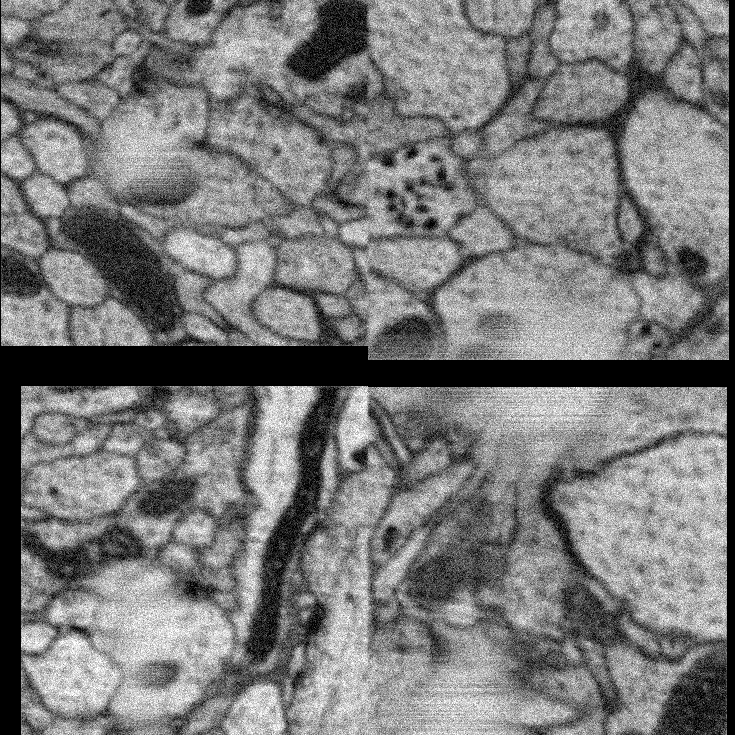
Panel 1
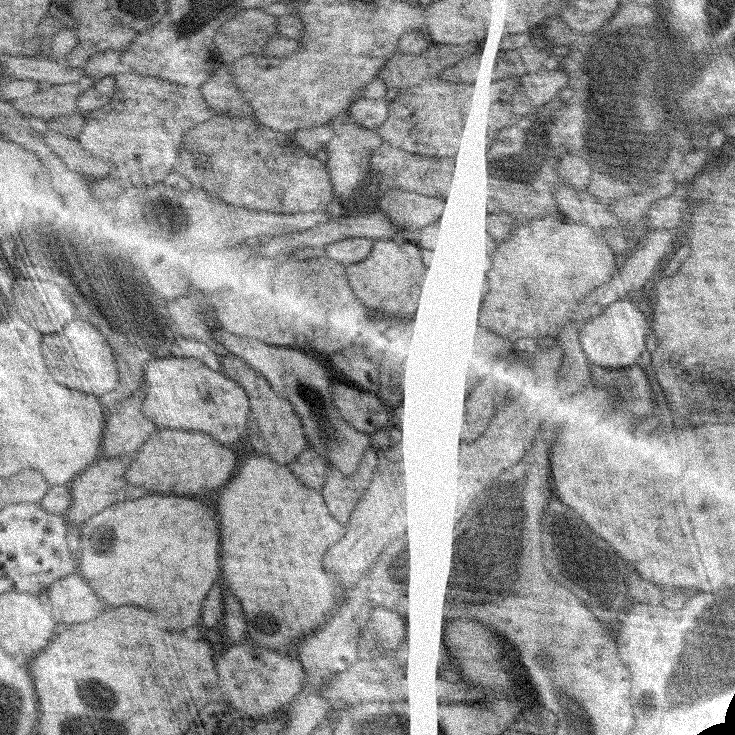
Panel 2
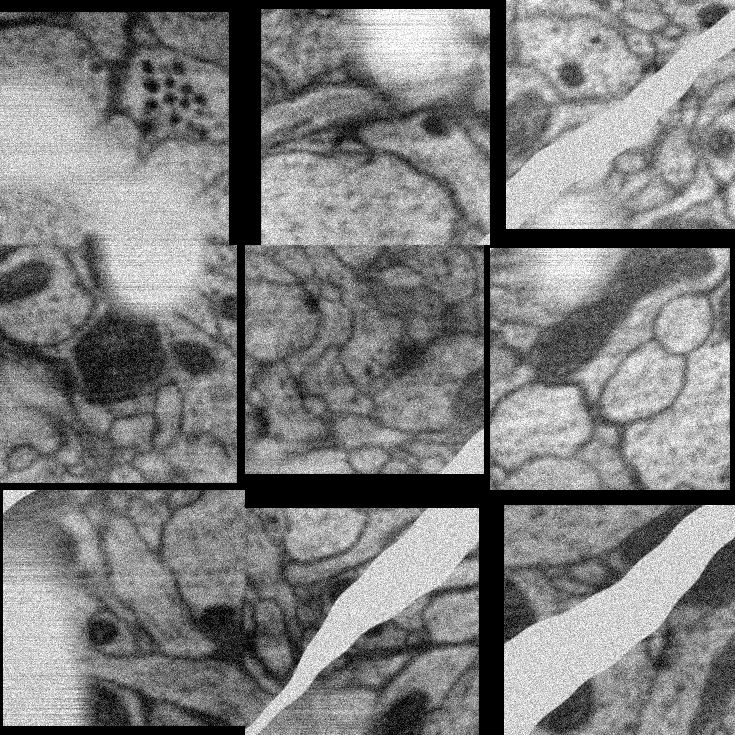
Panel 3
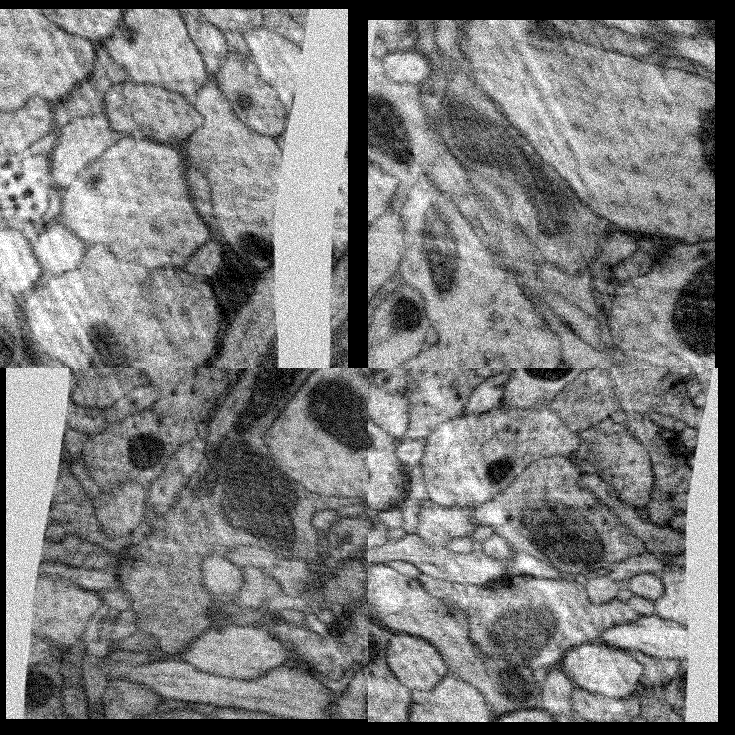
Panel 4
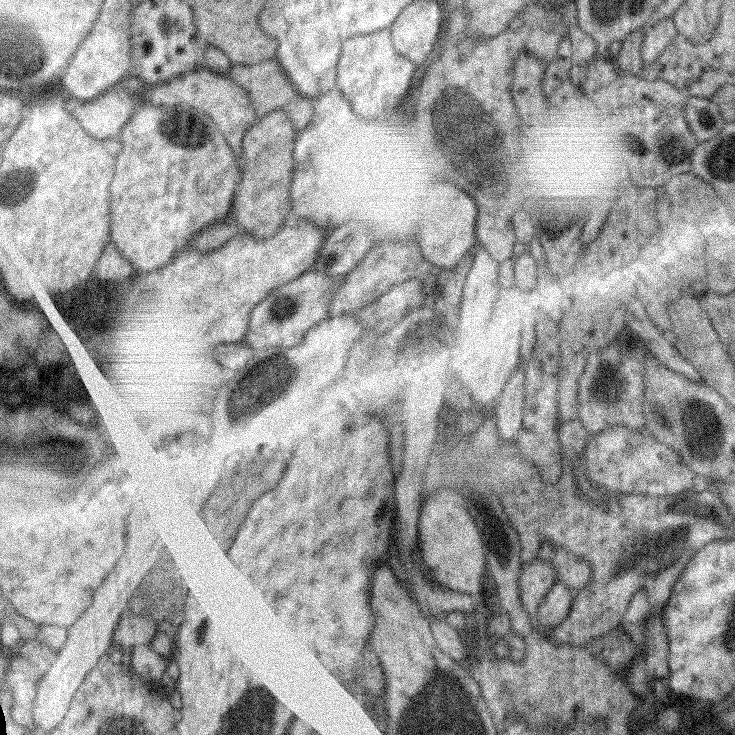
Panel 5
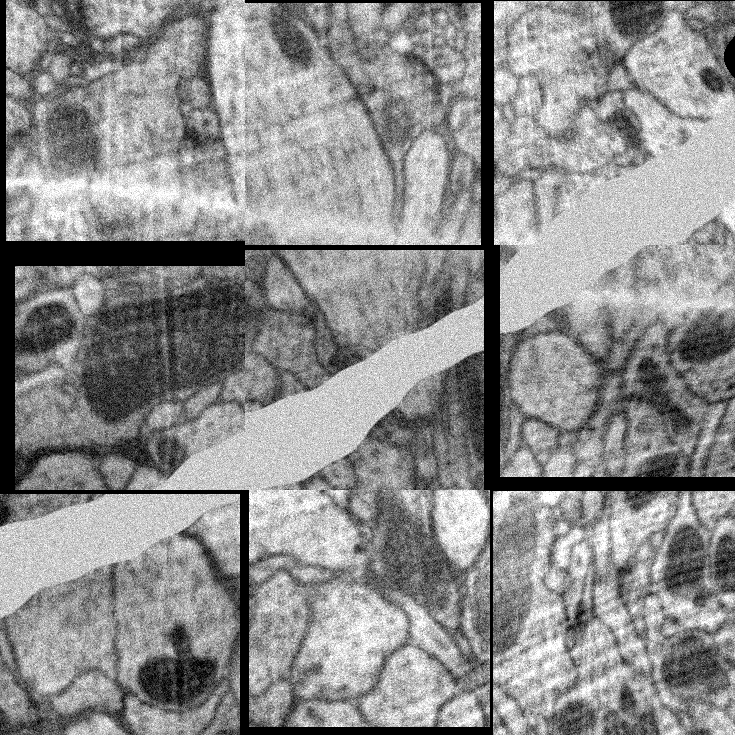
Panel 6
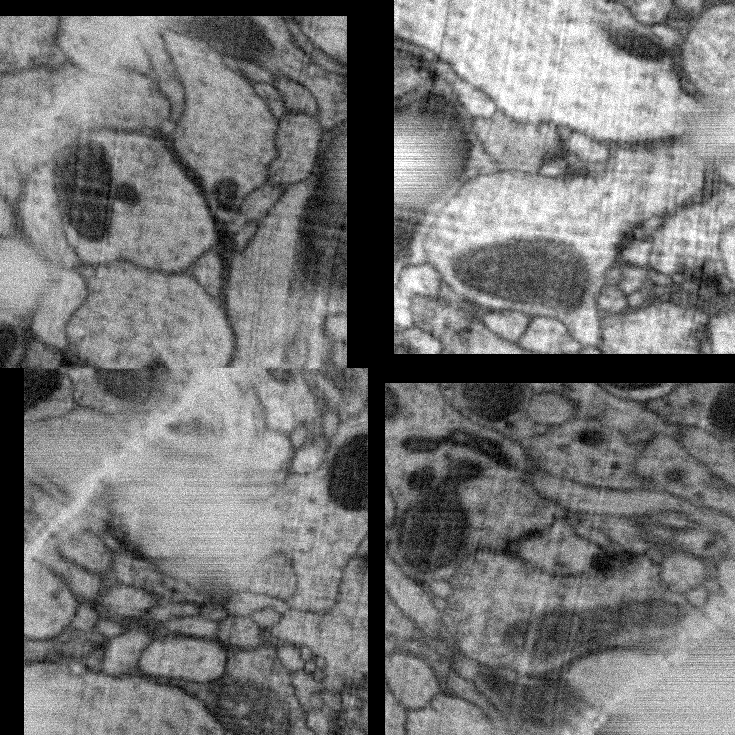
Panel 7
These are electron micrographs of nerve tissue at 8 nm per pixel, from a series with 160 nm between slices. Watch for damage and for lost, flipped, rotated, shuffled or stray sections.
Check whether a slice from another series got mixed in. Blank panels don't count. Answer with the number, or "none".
none

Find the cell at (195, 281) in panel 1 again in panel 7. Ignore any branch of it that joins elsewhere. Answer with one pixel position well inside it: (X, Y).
(298, 99)

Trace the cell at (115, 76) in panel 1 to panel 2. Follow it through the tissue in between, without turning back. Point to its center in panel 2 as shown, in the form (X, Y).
(59, 100)

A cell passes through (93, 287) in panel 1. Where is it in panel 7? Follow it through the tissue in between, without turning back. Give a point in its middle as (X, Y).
(408, 679)

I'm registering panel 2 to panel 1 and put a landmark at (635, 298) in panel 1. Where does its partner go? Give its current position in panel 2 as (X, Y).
(213, 670)

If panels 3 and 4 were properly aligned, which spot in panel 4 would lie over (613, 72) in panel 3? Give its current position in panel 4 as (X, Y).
(452, 490)

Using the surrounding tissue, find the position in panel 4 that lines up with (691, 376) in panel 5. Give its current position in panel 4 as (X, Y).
(129, 402)

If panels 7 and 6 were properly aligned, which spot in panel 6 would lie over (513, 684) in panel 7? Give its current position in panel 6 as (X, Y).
(464, 625)

